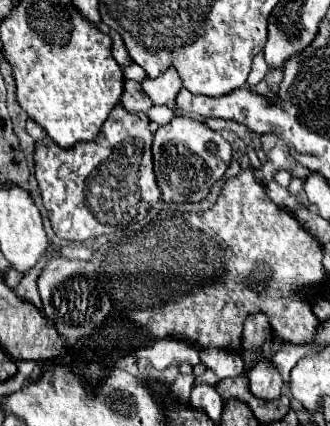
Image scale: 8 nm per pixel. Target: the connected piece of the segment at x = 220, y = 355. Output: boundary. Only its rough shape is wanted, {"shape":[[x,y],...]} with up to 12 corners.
{"shape":[[201,350],[201,362],[220,379],[245,374],[237,352]]}

